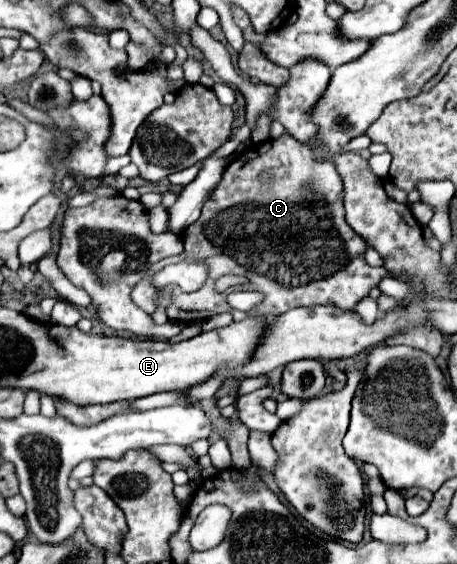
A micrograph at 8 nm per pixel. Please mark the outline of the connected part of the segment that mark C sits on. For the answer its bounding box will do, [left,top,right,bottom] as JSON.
[134,133,388,321]

